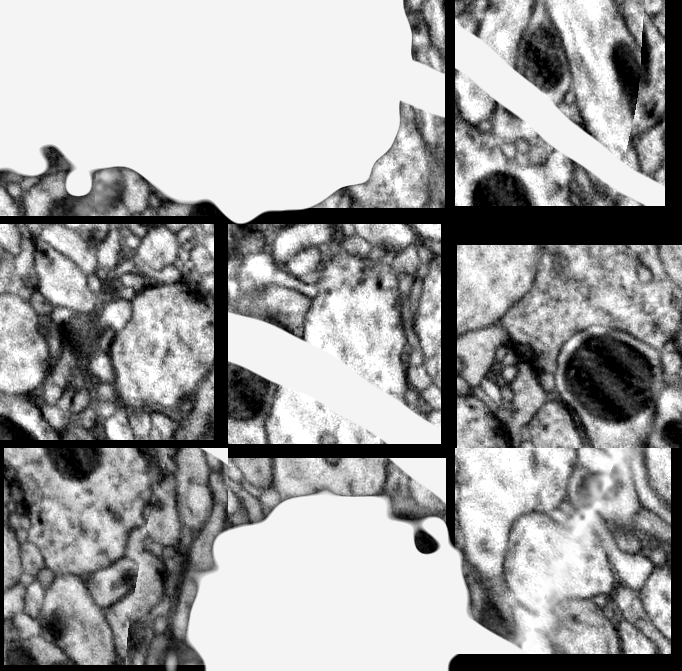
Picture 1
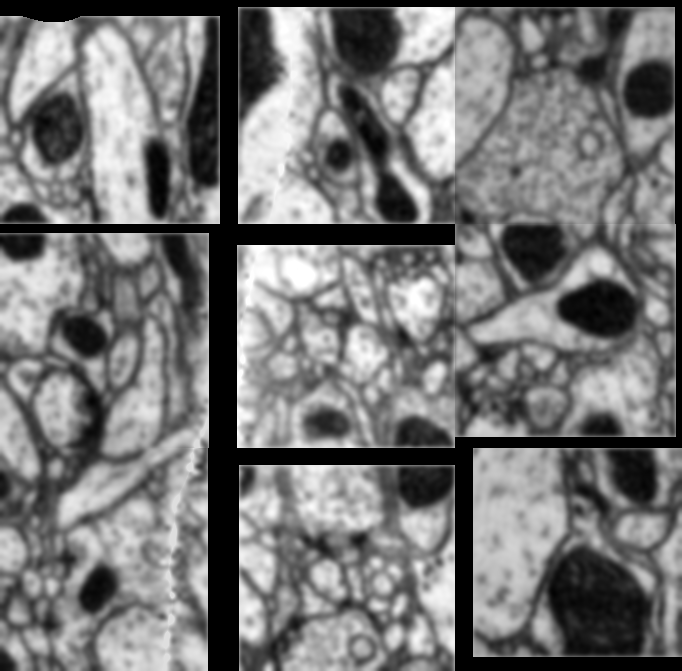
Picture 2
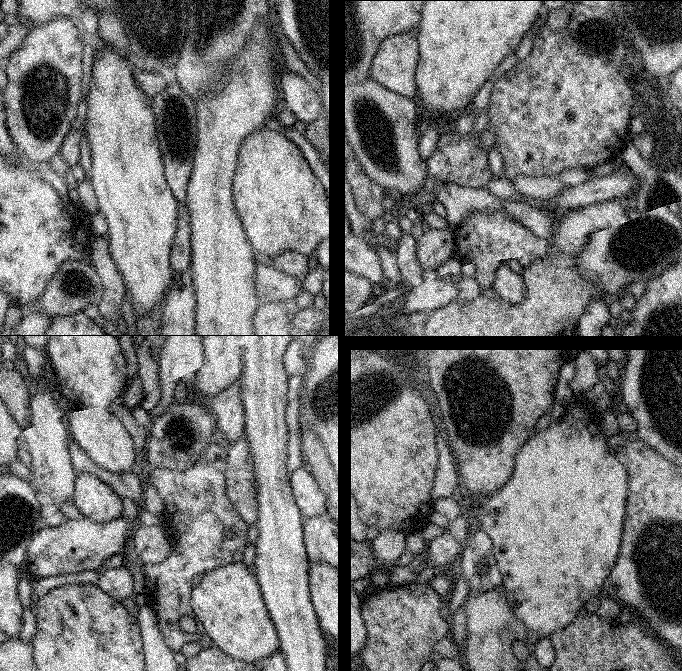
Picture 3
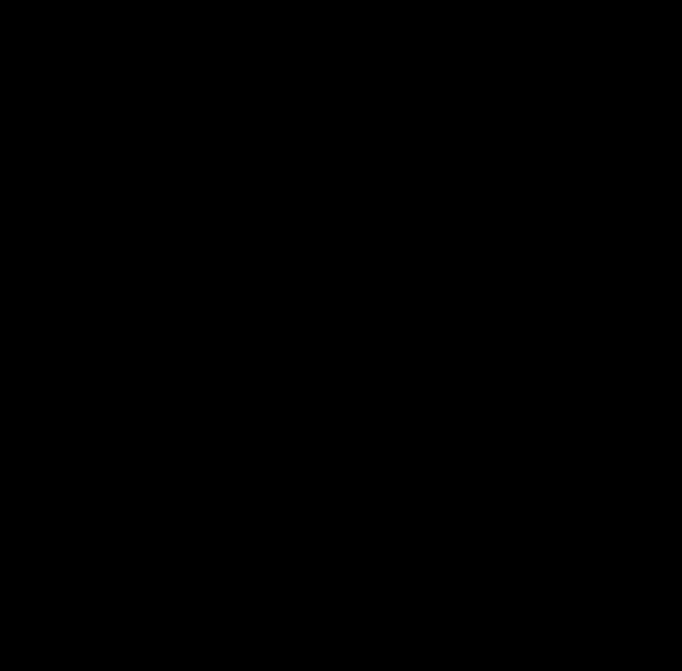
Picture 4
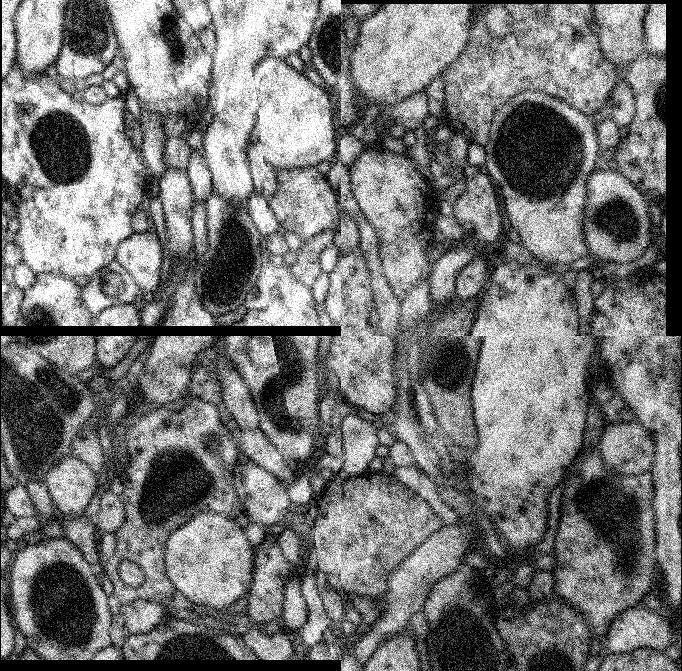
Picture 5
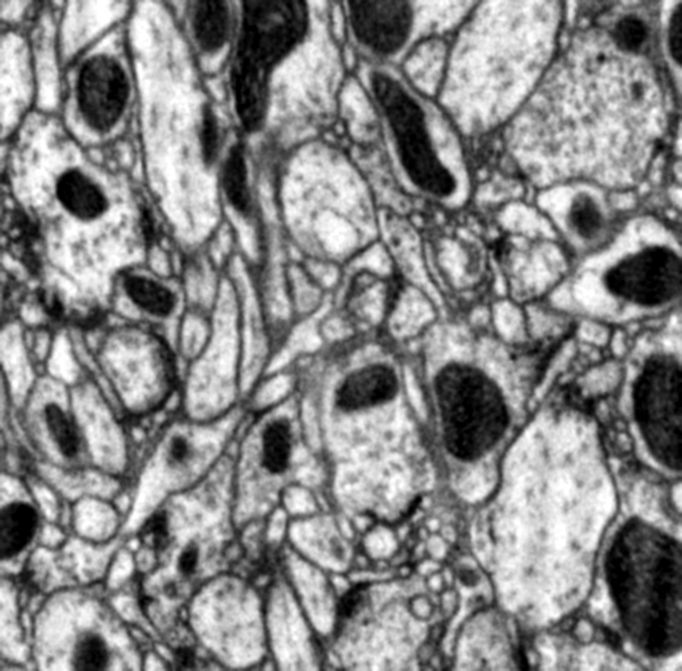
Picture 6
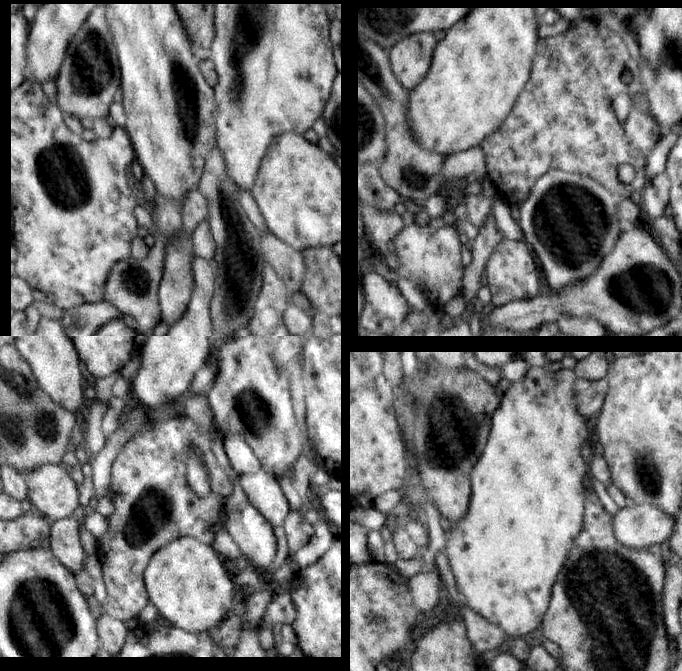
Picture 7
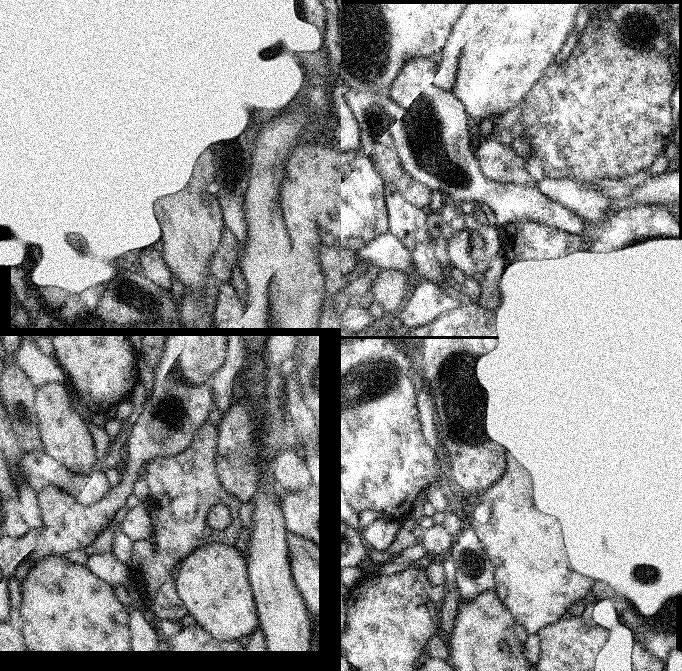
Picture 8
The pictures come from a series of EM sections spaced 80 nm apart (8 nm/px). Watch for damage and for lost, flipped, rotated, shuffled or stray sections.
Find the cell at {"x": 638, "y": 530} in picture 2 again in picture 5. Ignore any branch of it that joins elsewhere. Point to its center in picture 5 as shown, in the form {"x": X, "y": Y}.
{"x": 627, "y": 449}

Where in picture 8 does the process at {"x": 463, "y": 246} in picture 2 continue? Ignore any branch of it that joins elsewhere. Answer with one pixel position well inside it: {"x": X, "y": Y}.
{"x": 430, "y": 126}

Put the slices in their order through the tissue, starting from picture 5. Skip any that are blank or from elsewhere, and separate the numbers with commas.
5, 1, 7, 2, 6, 8, 3

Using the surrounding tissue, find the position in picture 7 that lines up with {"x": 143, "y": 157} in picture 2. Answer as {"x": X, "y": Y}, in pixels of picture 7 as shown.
{"x": 175, "y": 94}

